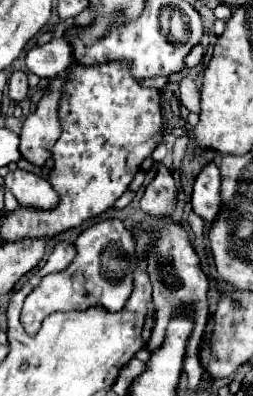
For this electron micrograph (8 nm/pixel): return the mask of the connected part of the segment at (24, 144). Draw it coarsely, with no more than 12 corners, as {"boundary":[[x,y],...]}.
{"boundary":[[64,75],[26,117],[21,155],[44,167],[60,135]]}

